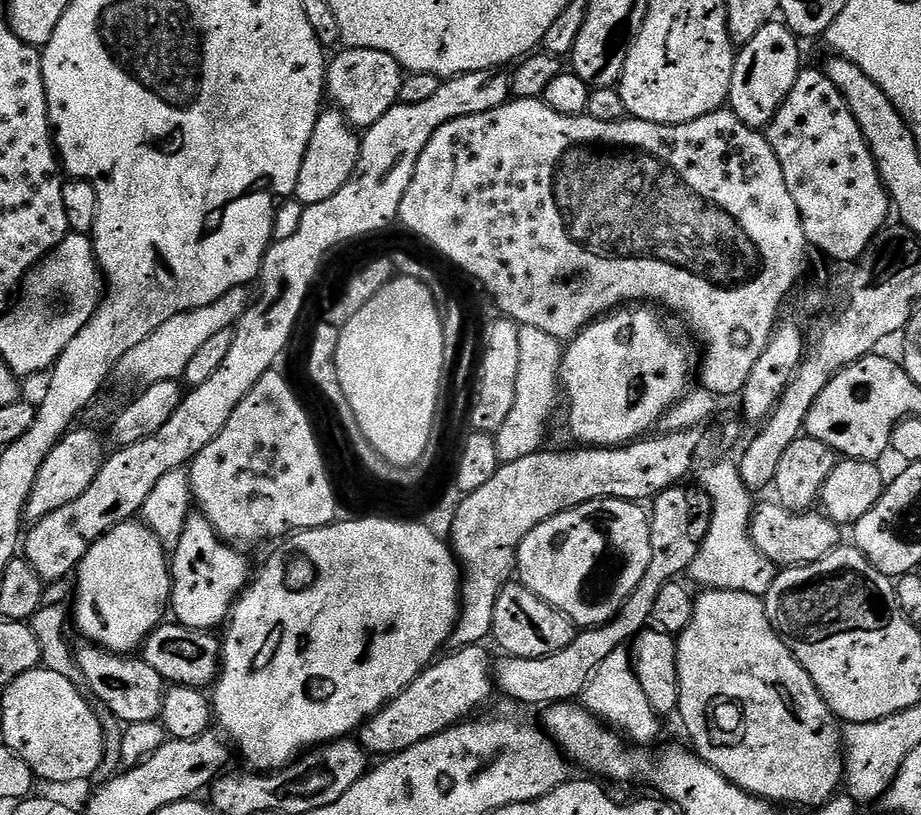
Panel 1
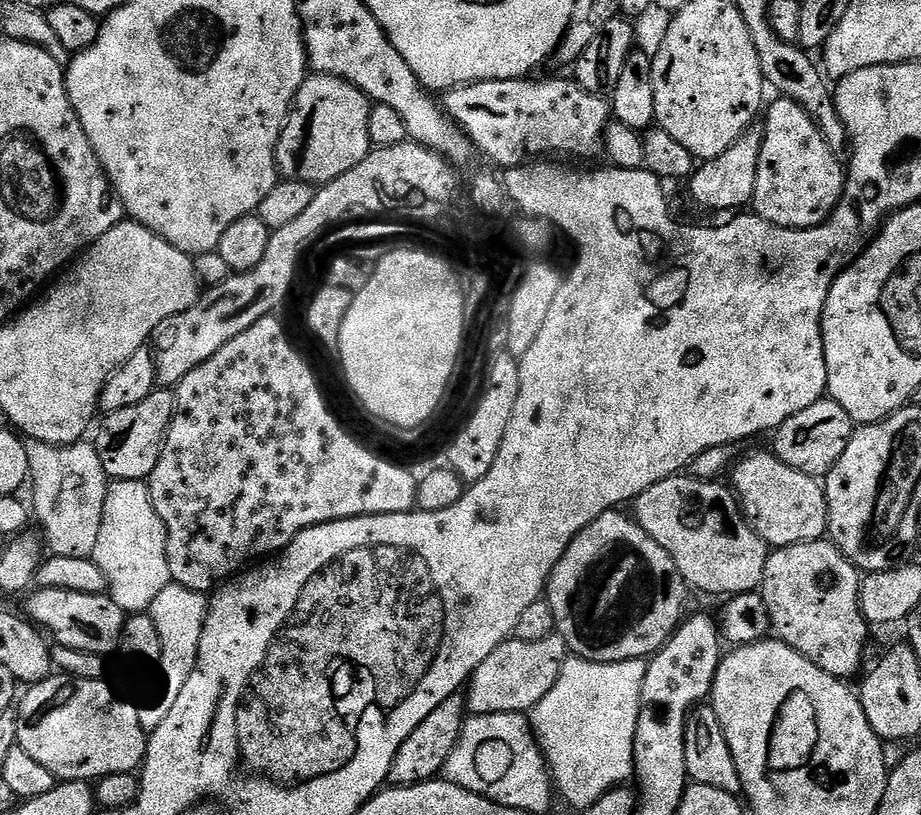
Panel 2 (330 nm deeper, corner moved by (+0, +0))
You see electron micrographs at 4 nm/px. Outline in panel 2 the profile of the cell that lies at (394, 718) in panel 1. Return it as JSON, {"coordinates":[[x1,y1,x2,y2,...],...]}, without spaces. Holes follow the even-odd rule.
{"coordinates":[[558,634,538,642,522,642,515,638,503,640,469,679,466,685,467,711,474,716,503,712,531,713,532,707,554,690,554,682,558,682,558,674,562,674,562,666,569,656,568,643]]}

